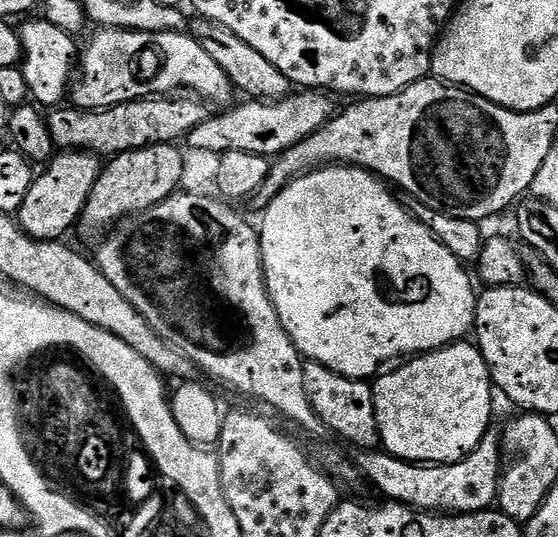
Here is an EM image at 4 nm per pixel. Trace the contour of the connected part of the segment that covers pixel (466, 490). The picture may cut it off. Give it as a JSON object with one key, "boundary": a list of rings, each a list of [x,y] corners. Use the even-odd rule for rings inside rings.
{"boundary":[[[487,434],[472,454],[455,464],[412,464],[398,460],[385,450],[358,450],[353,454],[354,467],[386,495],[383,497],[387,501],[435,514],[487,511],[498,499],[498,486],[504,471],[504,451],[499,437],[494,434]]]}

